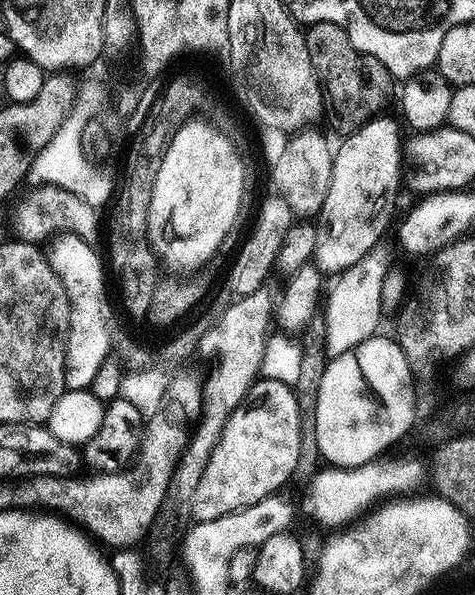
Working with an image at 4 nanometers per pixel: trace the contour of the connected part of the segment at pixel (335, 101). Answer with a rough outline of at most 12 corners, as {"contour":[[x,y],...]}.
{"contour":[[340,25],[305,28],[329,106],[350,129],[383,114],[392,77]]}

